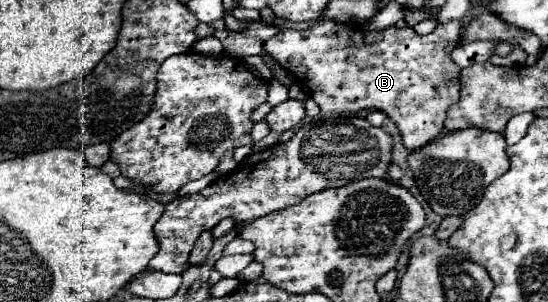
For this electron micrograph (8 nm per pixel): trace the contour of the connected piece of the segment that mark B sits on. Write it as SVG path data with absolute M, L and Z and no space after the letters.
M453 20L447 24L439 24L435 32L421 36L413 32L413 28L385 28L385 30L359 30L347 24L335 22L319 22L309 30L299 32L279 32L263 46L265 50L283 66L287 68L305 88L309 90L311 98L319 104L321 112L359 112L361 108L375 108L383 110L401 130L403 144L409 150L419 150L439 138L443 130L445 112L451 104L459 100L459 66L451 60L453 48L459 44L461 22Z

